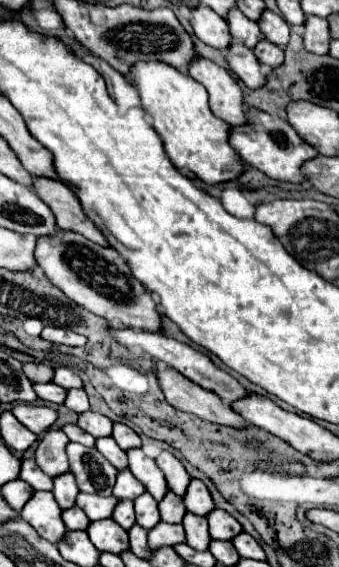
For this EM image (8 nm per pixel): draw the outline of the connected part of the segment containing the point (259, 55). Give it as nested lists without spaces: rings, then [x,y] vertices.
[[[262,39],[256,47],[254,47],[254,55],[256,59],[264,65],[264,67],[278,67],[284,61],[284,51],[270,43],[268,39]]]

